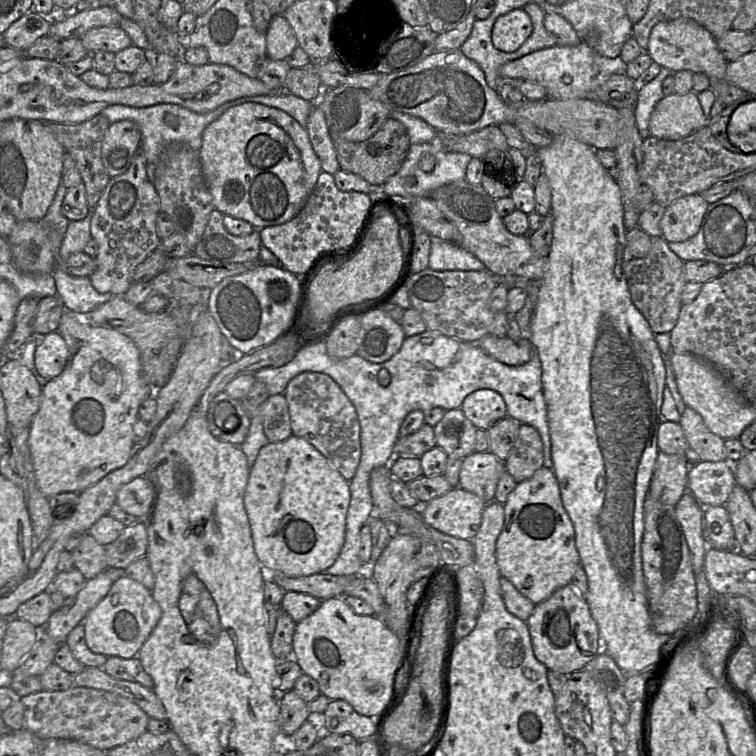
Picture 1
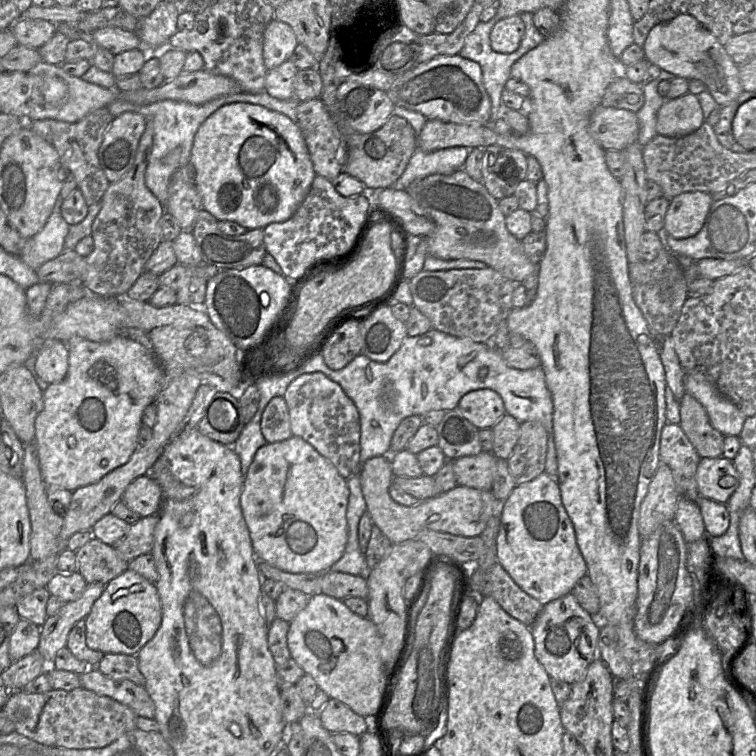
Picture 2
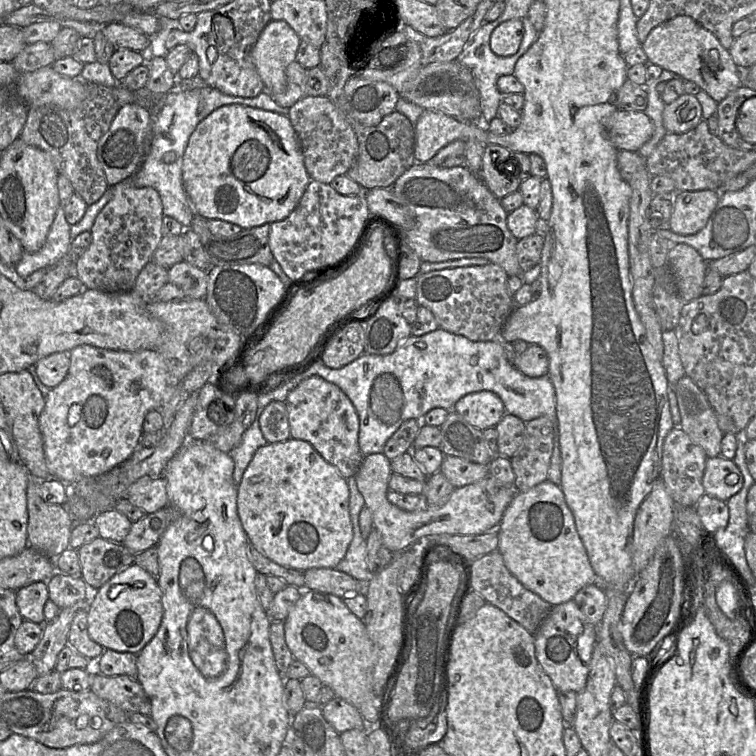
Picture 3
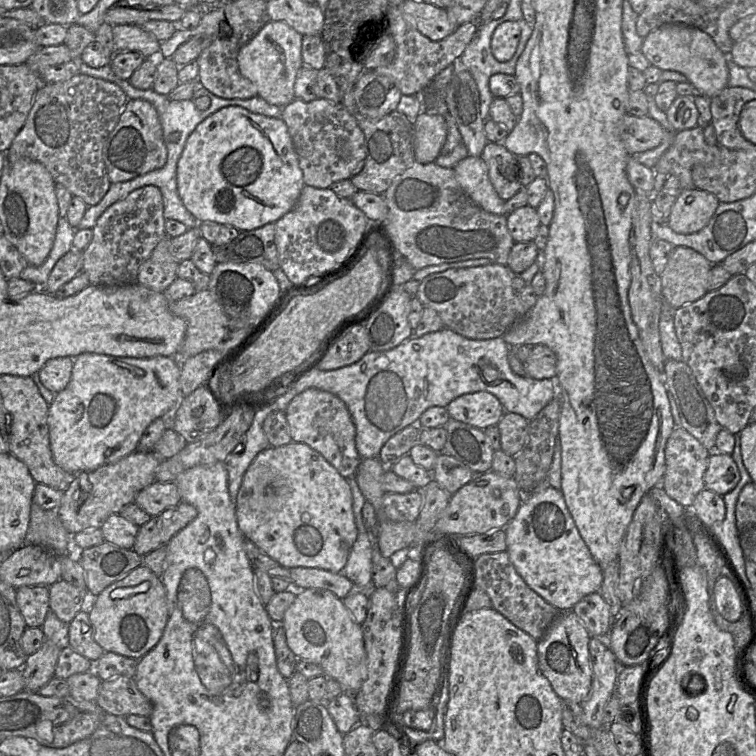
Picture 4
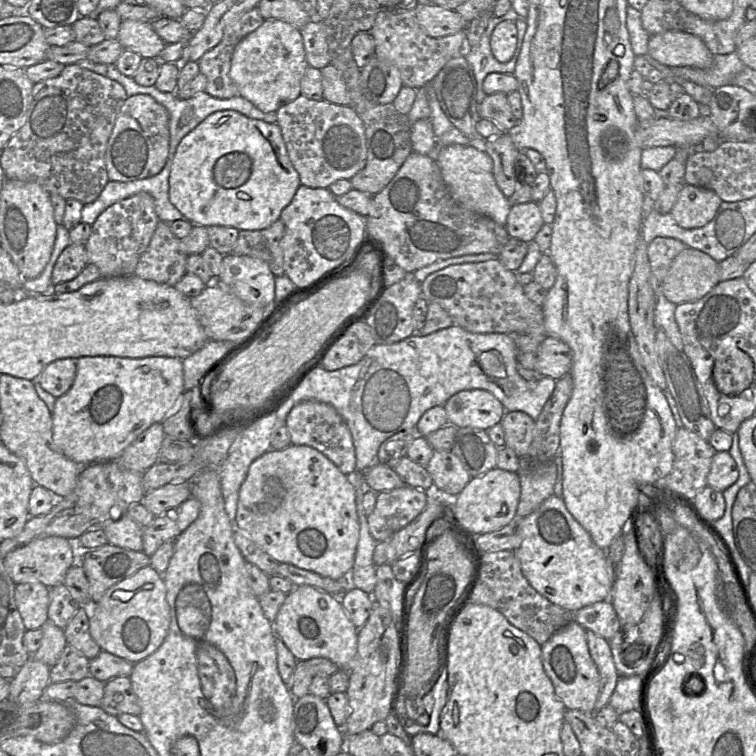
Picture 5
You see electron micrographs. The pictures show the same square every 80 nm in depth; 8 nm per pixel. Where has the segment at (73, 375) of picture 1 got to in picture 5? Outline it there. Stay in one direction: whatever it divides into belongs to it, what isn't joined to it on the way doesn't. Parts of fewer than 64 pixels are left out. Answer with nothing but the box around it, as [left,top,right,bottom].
[52,356,186,466]

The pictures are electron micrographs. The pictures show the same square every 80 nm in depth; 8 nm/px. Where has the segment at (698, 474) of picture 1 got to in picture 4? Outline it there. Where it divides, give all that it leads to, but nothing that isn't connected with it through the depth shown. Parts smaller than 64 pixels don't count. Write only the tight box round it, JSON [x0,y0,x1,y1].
[704,451,740,496]

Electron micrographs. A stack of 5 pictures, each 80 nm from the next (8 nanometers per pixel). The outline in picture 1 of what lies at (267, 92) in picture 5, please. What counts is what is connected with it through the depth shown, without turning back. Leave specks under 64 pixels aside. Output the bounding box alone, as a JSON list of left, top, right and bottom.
[267,14,297,60]

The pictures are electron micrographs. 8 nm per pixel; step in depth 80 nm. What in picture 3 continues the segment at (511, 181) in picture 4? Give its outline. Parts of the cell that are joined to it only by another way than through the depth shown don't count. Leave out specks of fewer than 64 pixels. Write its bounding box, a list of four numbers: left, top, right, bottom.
[479,144,522,199]

